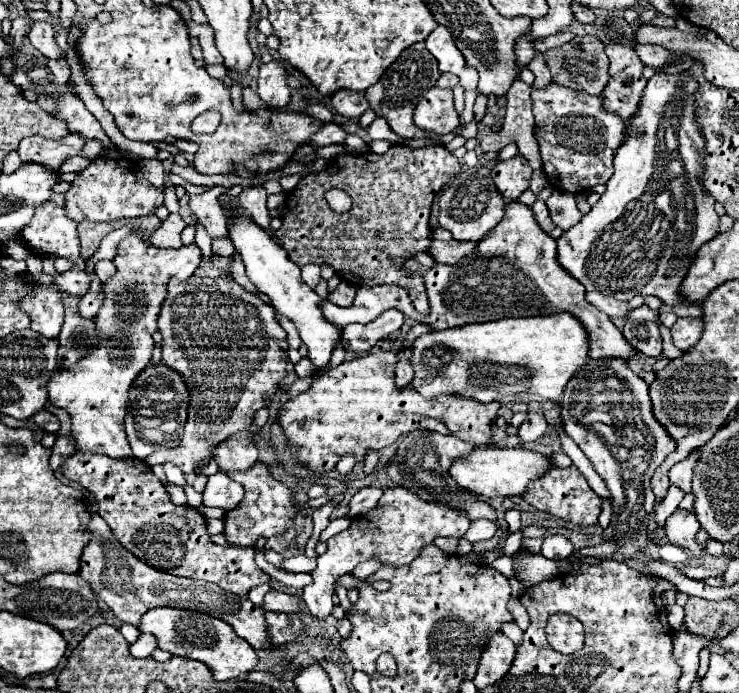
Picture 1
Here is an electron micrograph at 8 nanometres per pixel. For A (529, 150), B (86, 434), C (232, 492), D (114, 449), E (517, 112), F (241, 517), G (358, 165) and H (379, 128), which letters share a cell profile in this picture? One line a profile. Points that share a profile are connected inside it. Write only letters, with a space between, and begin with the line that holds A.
A E
B D
C
F
G
H

